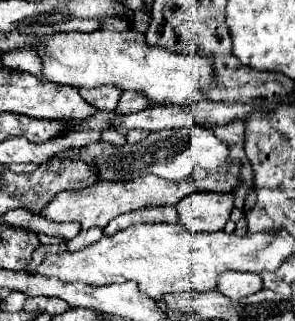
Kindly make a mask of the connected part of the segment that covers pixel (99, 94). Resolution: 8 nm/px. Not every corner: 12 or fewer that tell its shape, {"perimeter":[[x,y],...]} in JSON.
{"perimeter":[[118,87],[80,89],[86,103],[114,111],[120,99]]}

